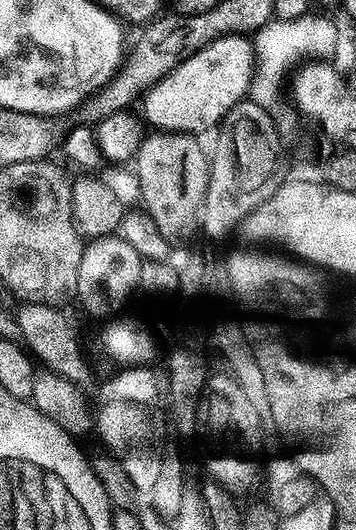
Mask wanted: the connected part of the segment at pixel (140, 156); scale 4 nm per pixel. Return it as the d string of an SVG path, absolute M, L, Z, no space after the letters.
M152 131L138 147L134 158L136 181L145 212L148 212L162 237L169 241L186 239L198 231L208 186L209 154L191 133Z

